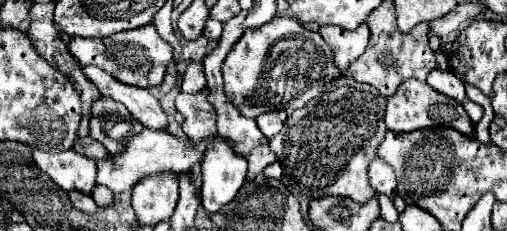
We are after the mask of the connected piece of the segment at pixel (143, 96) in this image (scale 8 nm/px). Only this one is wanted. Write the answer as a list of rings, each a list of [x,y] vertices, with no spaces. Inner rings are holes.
[[[92,65],[82,67],[82,73],[86,75],[88,81],[92,81],[98,87],[98,91],[104,97],[112,97],[114,101],[122,103],[134,115],[134,119],[138,119],[144,127],[166,129],[168,125],[166,113],[160,109],[160,103],[150,95],[148,89],[120,83],[118,79],[108,75],[104,69],[98,69]]]

